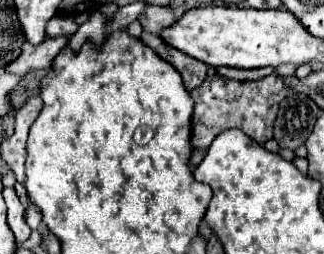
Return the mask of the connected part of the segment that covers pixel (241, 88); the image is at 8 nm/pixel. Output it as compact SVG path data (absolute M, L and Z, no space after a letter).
M213 69L211 77L201 87L195 87L189 93L191 99L195 101L195 111L193 111L193 119L191 119L193 153L189 159L189 167L195 169L201 163L211 141L225 129L239 127L245 135L251 135L257 143L265 143L265 141L273 139L273 121L277 117L279 103L287 97L287 91L291 91L291 89L285 85L285 79L275 75L275 73L265 77L265 79L259 79L259 81L233 83L231 79L223 79Z

